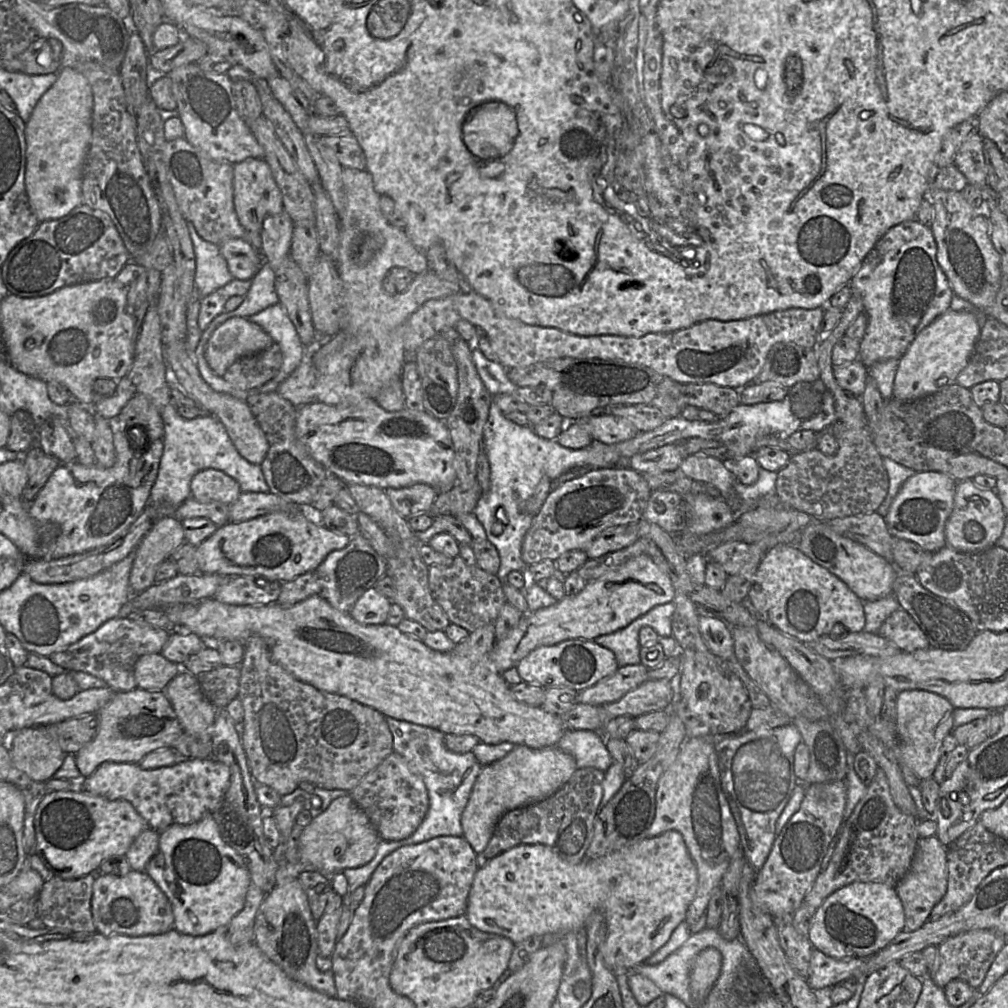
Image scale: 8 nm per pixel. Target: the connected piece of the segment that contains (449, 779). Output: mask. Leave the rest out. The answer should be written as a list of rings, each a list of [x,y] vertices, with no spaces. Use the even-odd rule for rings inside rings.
[[[389,716],[385,718],[393,736],[393,751],[401,755],[410,769],[422,778],[428,792],[429,808],[419,827],[409,837],[398,841],[381,839],[377,852],[370,862],[341,871],[348,881],[348,895],[358,887],[365,886],[380,862],[396,849],[422,843],[438,836],[462,836],[461,816],[482,768],[472,751],[455,753],[448,750],[444,743],[443,732]]]

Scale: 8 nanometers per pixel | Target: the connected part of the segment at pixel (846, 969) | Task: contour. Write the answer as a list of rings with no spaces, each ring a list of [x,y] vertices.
[[[813,948],[807,983],[812,990],[821,990],[845,982],[863,982],[869,976],[868,960],[869,957],[835,959]]]

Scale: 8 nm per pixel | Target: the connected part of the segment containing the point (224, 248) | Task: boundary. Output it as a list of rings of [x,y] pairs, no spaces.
[[[229,239],[221,243],[219,252],[227,263],[228,270],[234,279],[251,280],[263,264],[261,250],[256,250],[245,239]]]

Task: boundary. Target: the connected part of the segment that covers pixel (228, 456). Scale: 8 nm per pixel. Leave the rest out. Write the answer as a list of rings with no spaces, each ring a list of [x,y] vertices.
[[[169,402],[162,410],[162,420],[163,453],[146,506],[154,510],[154,522],[162,517],[174,516],[178,507],[190,497],[192,478],[203,469],[213,468],[224,472],[237,481],[241,492],[269,492],[261,466],[250,463],[240,455],[217,417],[209,415],[185,419]]]

